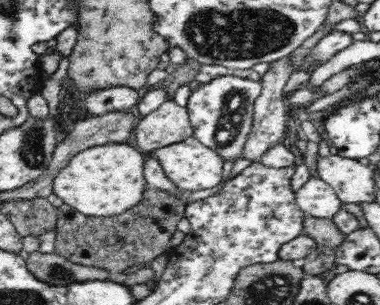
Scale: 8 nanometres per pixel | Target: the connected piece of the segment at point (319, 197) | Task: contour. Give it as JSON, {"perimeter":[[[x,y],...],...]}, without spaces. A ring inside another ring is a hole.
{"perimeter":[[[309,176],[294,193],[294,198],[305,214],[316,218],[332,218],[342,204],[333,187],[319,176]]]}

